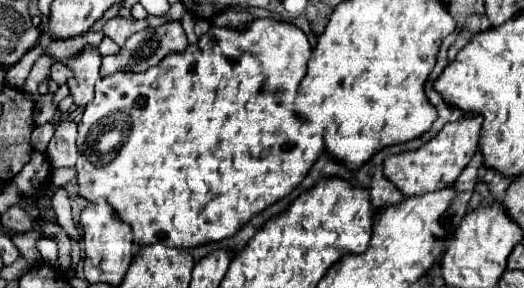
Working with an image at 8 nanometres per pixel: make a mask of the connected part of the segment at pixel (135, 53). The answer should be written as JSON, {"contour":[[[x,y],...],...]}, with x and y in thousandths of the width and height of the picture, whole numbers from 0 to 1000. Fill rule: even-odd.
{"contour":[[[321,73],[305,94],[282,94],[256,115],[240,156],[218,198],[198,198],[195,267],[221,247],[279,247],[302,226],[309,198],[332,177],[351,177],[359,163],[355,115],[344,73]]]}

